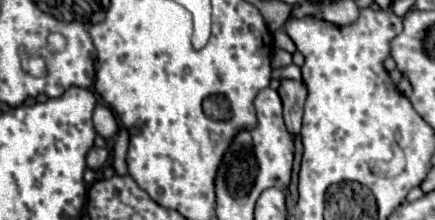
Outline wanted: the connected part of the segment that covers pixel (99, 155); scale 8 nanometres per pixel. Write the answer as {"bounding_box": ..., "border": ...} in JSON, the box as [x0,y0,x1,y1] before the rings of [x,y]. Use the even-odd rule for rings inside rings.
{"bounding_box":[86,147,108,171],"border":[[[92,147],[88,151],[88,155],[86,155],[86,165],[92,171],[102,169],[106,165],[106,161],[108,161],[108,151],[106,149],[100,149],[100,147]]]}

